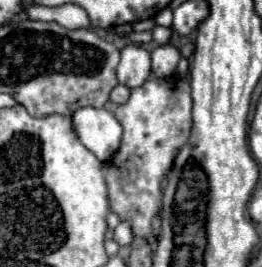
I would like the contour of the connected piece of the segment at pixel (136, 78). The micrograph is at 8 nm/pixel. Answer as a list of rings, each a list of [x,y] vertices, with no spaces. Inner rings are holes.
[[[129,44],[121,50],[121,62],[117,66],[117,82],[127,88],[141,86],[151,74],[151,56],[141,46]]]

